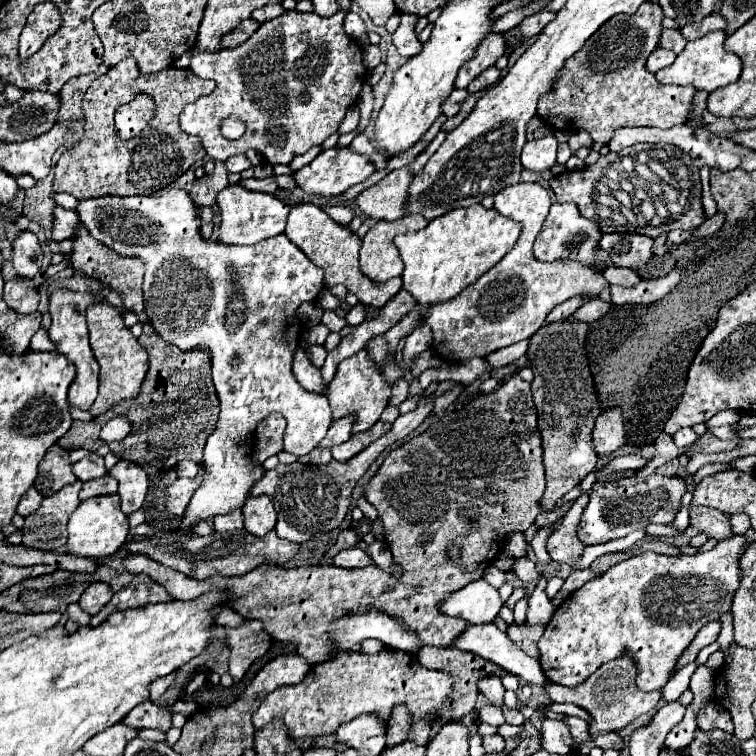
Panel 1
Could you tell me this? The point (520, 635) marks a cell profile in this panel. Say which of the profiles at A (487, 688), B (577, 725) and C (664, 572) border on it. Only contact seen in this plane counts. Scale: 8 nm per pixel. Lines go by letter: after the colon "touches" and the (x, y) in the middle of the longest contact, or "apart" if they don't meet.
A: apart
B: apart
C: touches (538, 642)

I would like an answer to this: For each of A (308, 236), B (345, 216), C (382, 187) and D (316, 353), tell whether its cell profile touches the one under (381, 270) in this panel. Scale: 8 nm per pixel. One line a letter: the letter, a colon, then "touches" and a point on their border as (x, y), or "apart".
A: touches (365, 275)
B: apart
C: touches (392, 220)
D: apart

